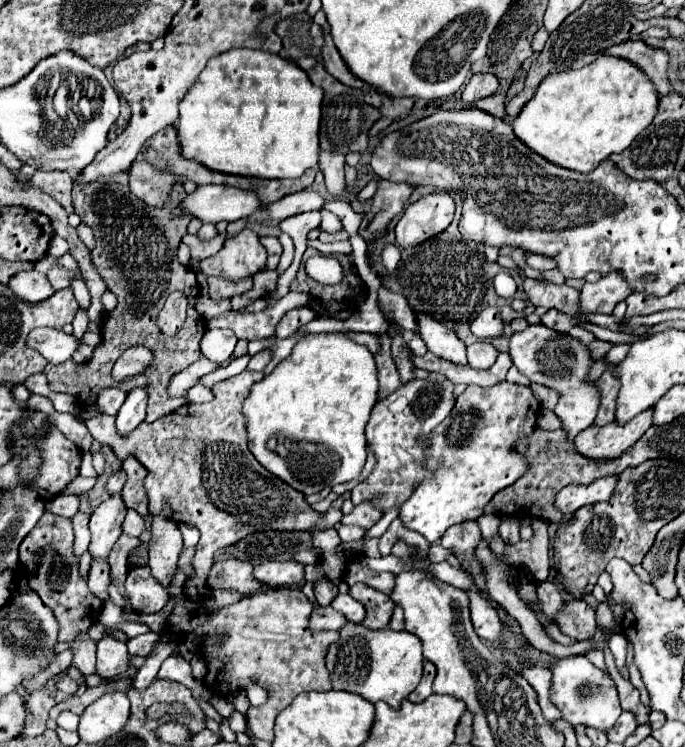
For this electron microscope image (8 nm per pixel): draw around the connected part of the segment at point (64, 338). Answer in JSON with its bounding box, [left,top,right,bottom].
[26,328,78,364]

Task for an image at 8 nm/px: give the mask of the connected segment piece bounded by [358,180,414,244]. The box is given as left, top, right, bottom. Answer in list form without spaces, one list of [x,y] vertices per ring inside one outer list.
[[[378,180],[378,190],[372,196],[372,208],[368,214],[364,214],[358,230],[358,234],[364,238],[366,244],[386,234],[386,226],[396,214],[402,212],[412,192],[414,192],[412,184]]]

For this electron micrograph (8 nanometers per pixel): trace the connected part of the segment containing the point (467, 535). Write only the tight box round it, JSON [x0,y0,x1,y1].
[440,522,486,592]

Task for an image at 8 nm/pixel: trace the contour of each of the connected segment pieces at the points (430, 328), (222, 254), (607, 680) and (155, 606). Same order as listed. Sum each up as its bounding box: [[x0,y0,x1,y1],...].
[[416,314,466,364],[198,230,266,282],[550,656,622,730],[126,568,168,614]]

